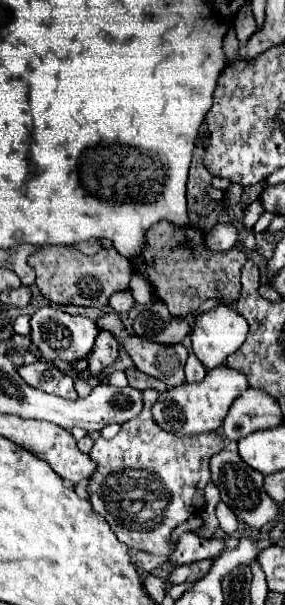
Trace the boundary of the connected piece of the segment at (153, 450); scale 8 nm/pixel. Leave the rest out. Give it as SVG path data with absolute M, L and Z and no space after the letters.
M144 390L142 412L124 422L112 440L98 438L94 442L90 458L96 462L96 470L88 480L88 500L128 548L170 556L174 546L168 544L168 536L178 524L200 514L204 486L210 482L208 460L224 446L216 432L174 436L160 430L150 412L158 394L156 390Z

